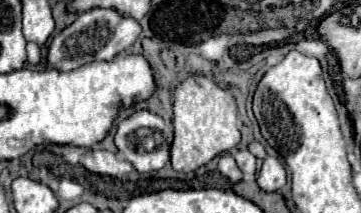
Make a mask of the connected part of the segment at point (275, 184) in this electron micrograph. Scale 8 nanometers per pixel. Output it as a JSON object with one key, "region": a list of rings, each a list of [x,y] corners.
{"region":[[[267,157],[257,177],[257,185],[263,191],[279,191],[285,185],[285,169],[277,157]]]}

